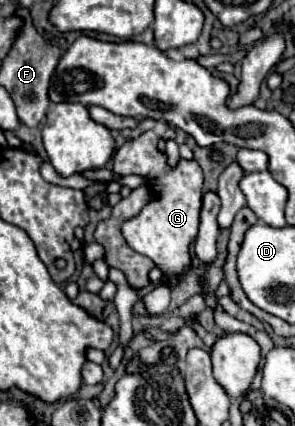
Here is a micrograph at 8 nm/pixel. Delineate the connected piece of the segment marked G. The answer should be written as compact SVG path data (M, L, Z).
M146 130L136 140L128 140L124 146L116 150L114 156L114 174L136 174L142 176L150 188L150 202L140 210L138 216L130 218L122 226L122 234L128 242L128 246L148 256L154 266L162 272L166 278L158 286L152 288L144 296L148 314L162 314L170 304L170 292L172 292L172 278L182 276L192 266L192 244L198 234L198 212L202 206L202 168L198 162L180 158L176 166L168 164L168 154L158 150L158 136L154 130Z

